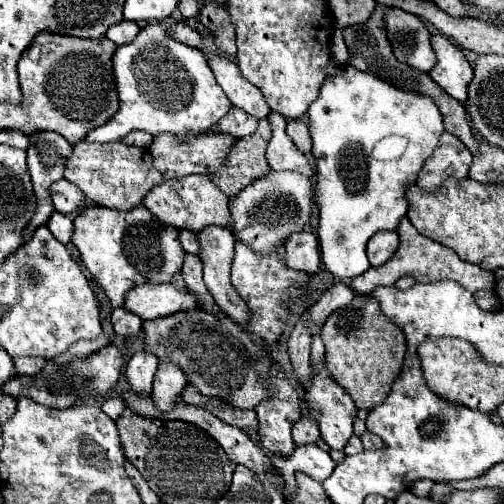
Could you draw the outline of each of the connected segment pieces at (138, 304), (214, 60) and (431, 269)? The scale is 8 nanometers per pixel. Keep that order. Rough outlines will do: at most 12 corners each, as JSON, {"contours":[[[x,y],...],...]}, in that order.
{"contours":[[[172,283],[140,285],[124,307],[146,321],[196,309],[194,293]],[[210,57],[218,85],[232,105],[256,119],[272,113],[262,93],[234,61]],[[400,219],[400,247],[380,269],[352,279],[360,295],[394,285],[452,279],[470,293],[492,291],[494,273]]]}

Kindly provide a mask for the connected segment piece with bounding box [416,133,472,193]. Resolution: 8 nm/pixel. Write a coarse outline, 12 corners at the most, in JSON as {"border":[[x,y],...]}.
{"border":[[444,133],[416,185],[432,193],[466,179],[472,153]]}

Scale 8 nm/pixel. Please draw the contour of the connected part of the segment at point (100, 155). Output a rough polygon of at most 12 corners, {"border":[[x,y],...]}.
{"border":[[74,145],[64,179],[128,211],[164,179],[148,149]]}

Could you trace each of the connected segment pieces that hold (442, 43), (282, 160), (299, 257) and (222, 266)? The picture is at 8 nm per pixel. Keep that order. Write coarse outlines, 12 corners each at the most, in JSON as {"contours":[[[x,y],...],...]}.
{"contours":[[[432,35],[436,69],[430,77],[466,101],[472,67],[460,47]],[[268,117],[272,139],[266,161],[272,171],[312,177],[308,157],[286,135],[286,119]],[[292,233],[284,243],[284,265],[318,273],[320,251],[312,233]],[[196,233],[204,283],[216,305],[246,325],[248,307],[230,283],[234,235]]]}

